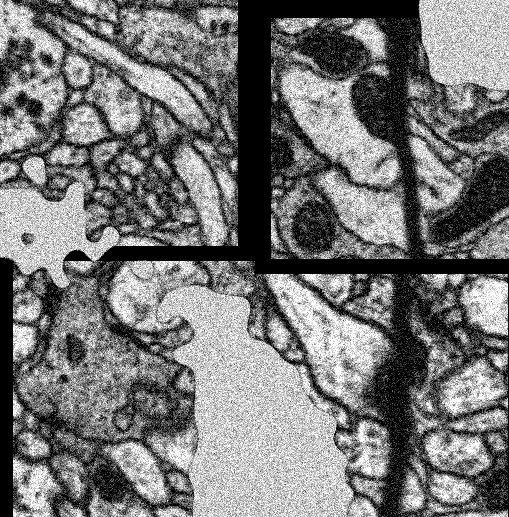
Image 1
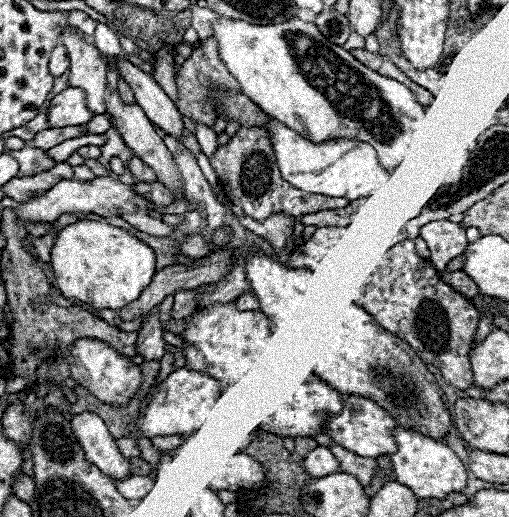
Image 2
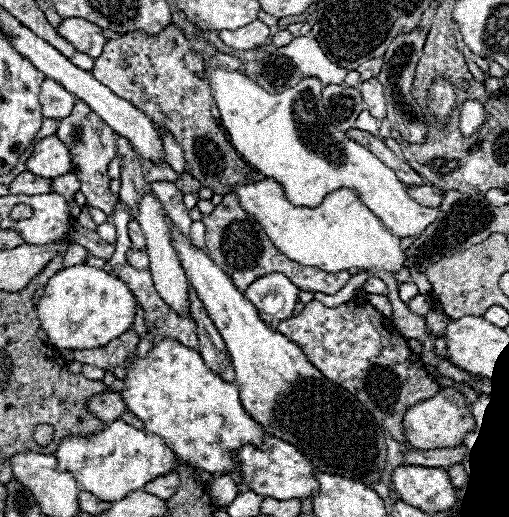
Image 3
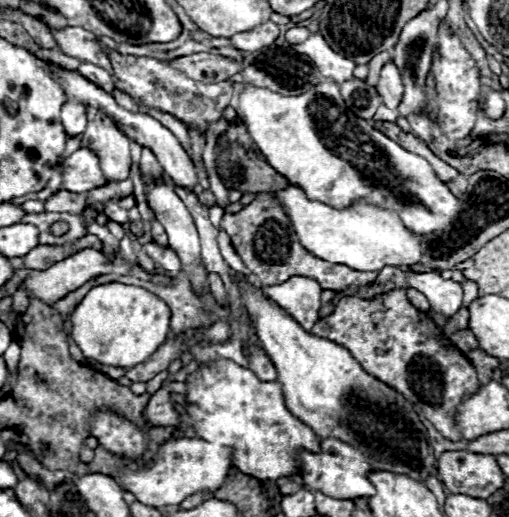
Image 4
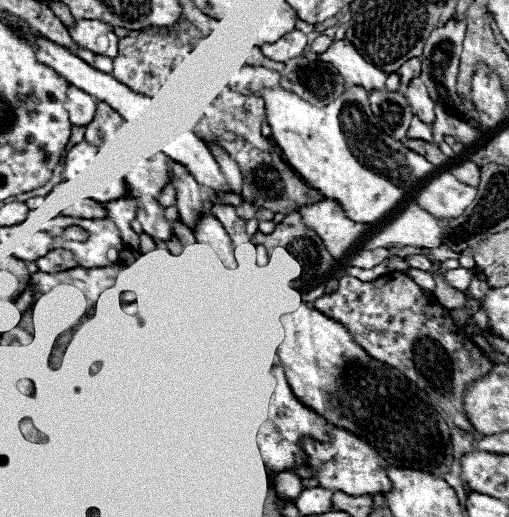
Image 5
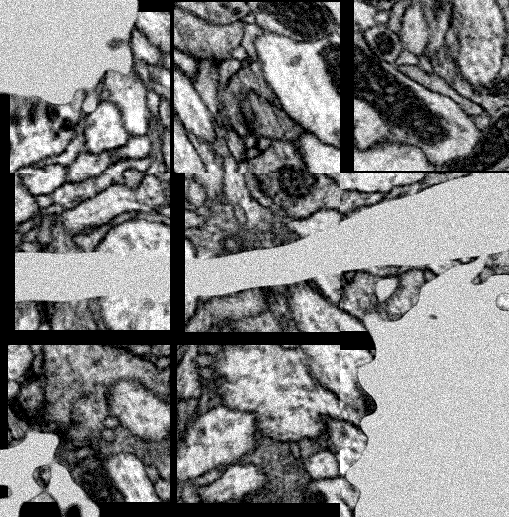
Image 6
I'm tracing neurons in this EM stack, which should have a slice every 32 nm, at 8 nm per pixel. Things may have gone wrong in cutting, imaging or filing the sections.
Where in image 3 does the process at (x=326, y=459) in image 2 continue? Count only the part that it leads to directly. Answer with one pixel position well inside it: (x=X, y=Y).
(x=248, y=506)

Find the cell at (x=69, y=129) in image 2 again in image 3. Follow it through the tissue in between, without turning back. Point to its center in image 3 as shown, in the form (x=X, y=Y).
(x=24, y=184)

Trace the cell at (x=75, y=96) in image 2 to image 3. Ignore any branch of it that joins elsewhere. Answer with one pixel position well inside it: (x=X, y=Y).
(x=52, y=158)

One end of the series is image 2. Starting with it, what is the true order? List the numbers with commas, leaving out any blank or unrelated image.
2, 6, 4, 1, 5, 3

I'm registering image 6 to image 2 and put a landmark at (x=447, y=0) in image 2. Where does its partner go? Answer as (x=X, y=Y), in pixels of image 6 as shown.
(x=507, y=28)

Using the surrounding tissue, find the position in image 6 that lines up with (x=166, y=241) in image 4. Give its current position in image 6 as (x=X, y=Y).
(x=191, y=176)

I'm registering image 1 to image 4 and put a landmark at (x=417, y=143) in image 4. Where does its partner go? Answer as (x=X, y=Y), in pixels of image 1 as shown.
(x=421, y=125)

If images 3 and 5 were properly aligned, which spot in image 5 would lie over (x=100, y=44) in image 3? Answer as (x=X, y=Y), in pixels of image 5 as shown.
(x=116, y=43)

